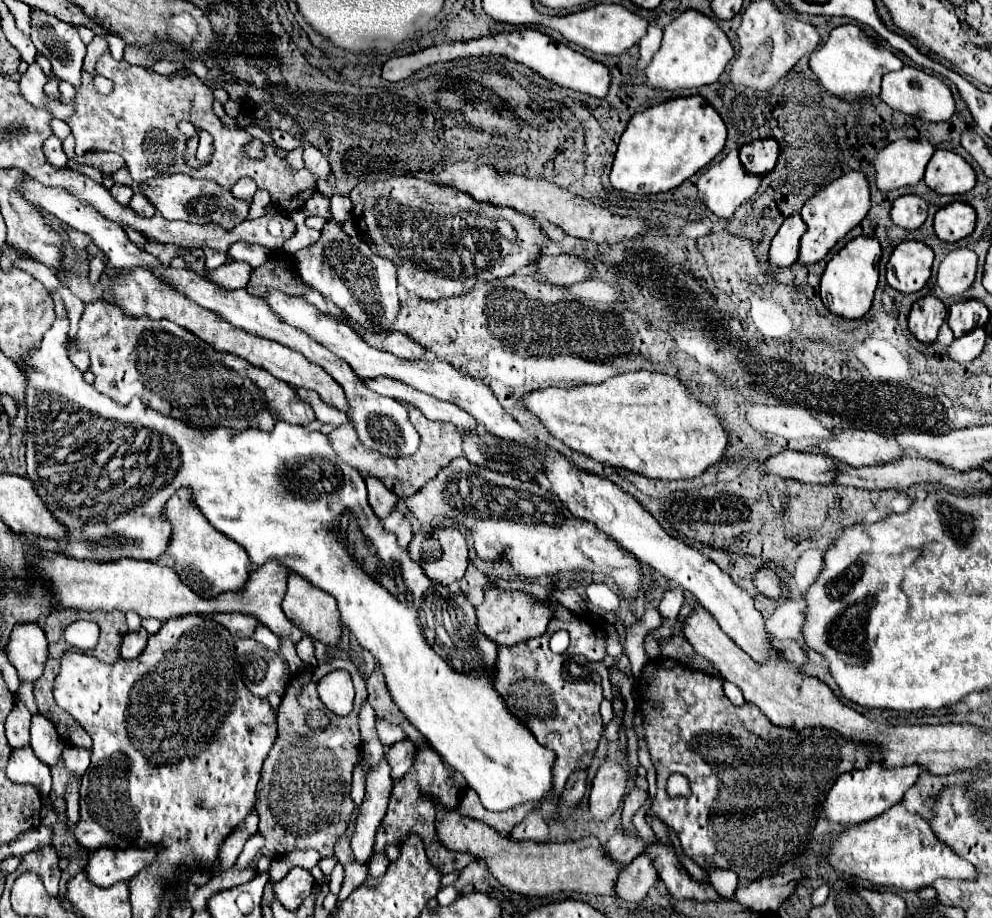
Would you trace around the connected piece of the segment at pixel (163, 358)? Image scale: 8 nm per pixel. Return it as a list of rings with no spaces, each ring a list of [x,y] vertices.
[[[102,300],[86,304],[74,348],[90,352],[92,360],[90,370],[96,376],[94,386],[96,390],[112,398],[116,404],[126,406],[132,400],[132,396],[138,396],[148,408],[154,408],[164,416],[182,420],[198,430],[208,432],[222,426],[232,430],[246,430],[246,428],[270,430],[280,420],[300,426],[308,426],[310,422],[316,420],[312,406],[308,402],[302,402],[292,386],[280,382],[266,370],[256,368],[246,360],[232,356],[228,352],[216,352],[212,346],[204,344],[204,340],[198,340],[192,332],[168,320],[152,320],[144,316],[132,318],[118,306],[104,304]]]

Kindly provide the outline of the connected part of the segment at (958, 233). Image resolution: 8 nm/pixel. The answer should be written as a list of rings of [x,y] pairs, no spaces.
[[[964,202],[940,208],[934,216],[934,232],[942,242],[958,242],[974,232],[976,212]]]

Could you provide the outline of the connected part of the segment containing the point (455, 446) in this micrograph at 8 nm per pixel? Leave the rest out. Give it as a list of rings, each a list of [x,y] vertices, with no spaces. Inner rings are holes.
[[[410,408],[408,412],[410,412],[410,422],[414,424],[414,428],[422,436],[420,450],[412,458],[396,458],[396,460],[392,460],[392,458],[384,458],[382,454],[376,454],[374,450],[364,450],[364,446],[360,446],[360,440],[356,438],[356,430],[352,430],[350,422],[340,426],[340,430],[332,430],[328,434],[330,446],[334,448],[334,452],[346,464],[356,468],[360,474],[376,476],[390,492],[398,494],[400,498],[412,496],[428,480],[432,480],[444,466],[448,466],[454,458],[462,456],[462,438],[460,438],[460,432],[458,432],[458,428],[454,424],[450,424],[450,422],[432,422],[418,408]]]

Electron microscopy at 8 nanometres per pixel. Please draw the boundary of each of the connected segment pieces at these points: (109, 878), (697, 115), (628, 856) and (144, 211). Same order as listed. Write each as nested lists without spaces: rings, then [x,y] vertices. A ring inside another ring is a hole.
[[[98,848],[90,852],[84,872],[92,884],[108,888],[134,878],[144,866],[150,866],[156,852],[156,848]]]
[[[700,96],[674,98],[646,108],[628,122],[614,156],[610,184],[632,194],[660,194],[678,188],[724,148],[726,126],[716,110]]]
[[[616,832],[604,846],[606,856],[618,866],[628,866],[642,850],[648,846],[648,840],[640,836],[626,836],[624,832]]]
[[[134,186],[134,196],[130,200],[130,208],[144,218],[152,218],[156,214],[156,208],[152,208],[152,204],[144,198],[144,194],[140,194],[140,190],[136,190],[136,186]]]

